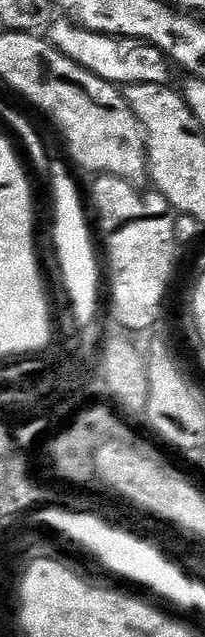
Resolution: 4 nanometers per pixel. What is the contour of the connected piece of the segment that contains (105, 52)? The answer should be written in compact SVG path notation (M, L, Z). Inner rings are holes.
M59 18L50 25L49 39L54 48L89 70L97 78L116 86L129 84L170 85L173 65L155 44L145 40L132 40L118 36L106 36L104 32L90 32L70 18Z

